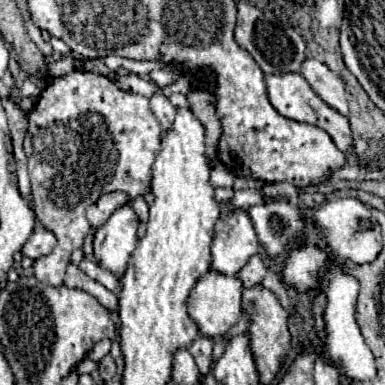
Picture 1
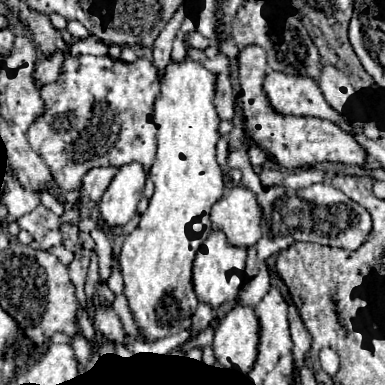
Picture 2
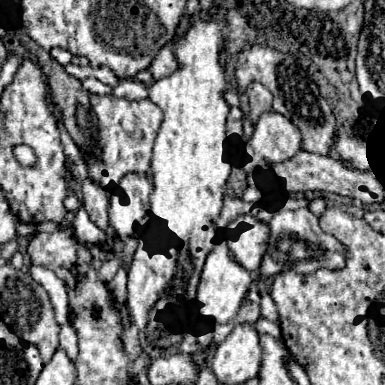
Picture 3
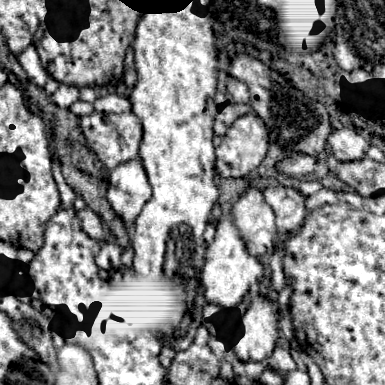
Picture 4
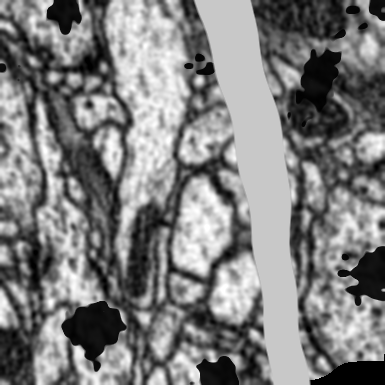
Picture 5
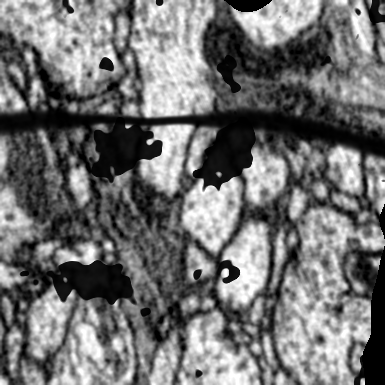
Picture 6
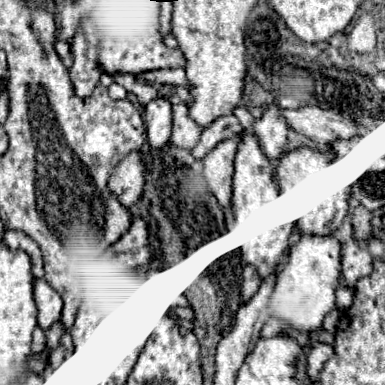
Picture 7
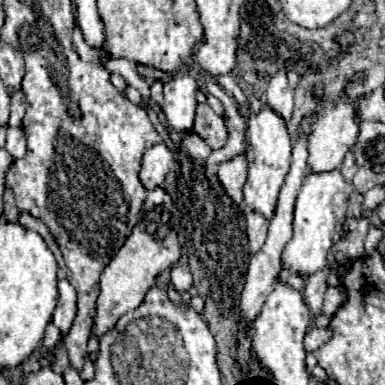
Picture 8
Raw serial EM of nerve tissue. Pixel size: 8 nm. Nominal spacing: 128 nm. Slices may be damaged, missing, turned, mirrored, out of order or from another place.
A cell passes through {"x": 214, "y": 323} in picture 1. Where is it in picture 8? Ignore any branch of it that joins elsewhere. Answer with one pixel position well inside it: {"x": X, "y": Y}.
{"x": 268, "y": 145}

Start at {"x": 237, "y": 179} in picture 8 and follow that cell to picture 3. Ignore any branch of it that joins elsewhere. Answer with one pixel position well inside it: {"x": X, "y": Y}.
{"x": 275, "y": 140}

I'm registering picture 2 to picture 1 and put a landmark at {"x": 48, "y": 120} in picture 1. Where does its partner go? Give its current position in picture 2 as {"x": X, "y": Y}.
{"x": 52, "y": 94}

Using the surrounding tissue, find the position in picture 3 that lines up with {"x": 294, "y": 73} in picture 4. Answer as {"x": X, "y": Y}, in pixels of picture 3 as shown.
{"x": 318, "y": 87}

